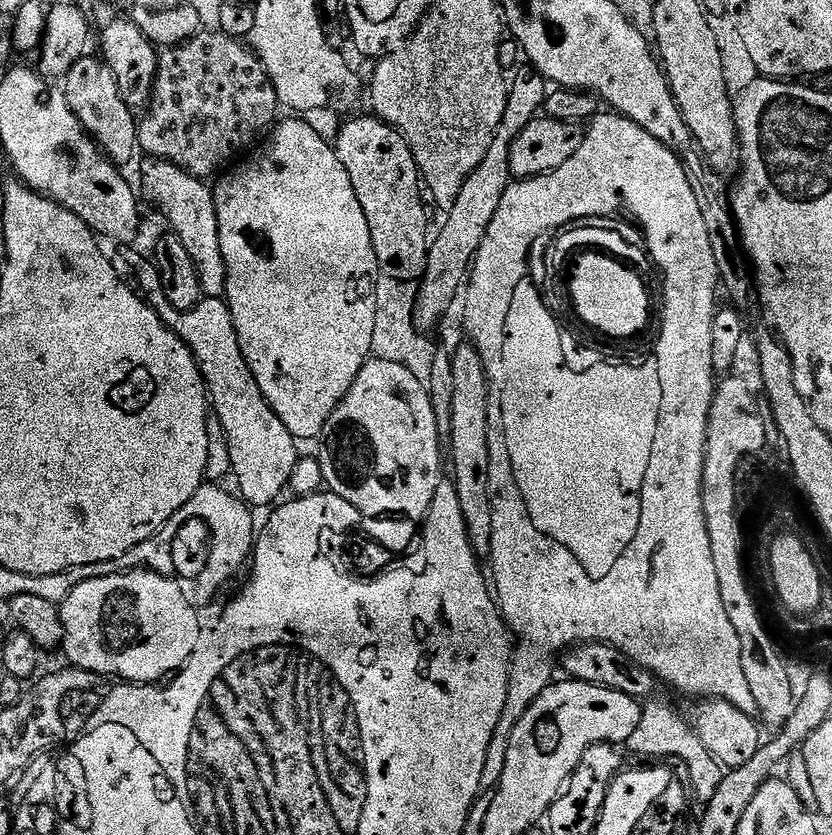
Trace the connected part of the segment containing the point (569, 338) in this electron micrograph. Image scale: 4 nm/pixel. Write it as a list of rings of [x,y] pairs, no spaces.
[[[597,114],[597,115],[595,115],[595,116],[593,116],[593,117],[592,117],[592,119],[591,119],[591,121],[590,121],[590,123],[589,123],[589,124],[588,124],[588,125],[587,125],[587,128],[586,128],[586,131],[585,131],[585,134],[584,134],[584,141],[583,141],[583,142],[582,142],[582,146],[578,146],[578,150],[574,150],[574,158],[566,158],[566,162],[562,162],[562,166],[558,166],[558,170],[554,170],[554,171],[553,171],[553,172],[547,172],[547,173],[546,173],[546,174],[542,174],[542,175],[541,175],[541,176],[531,176],[531,178],[530,178],[530,179],[528,179],[528,180],[516,180],[516,181],[515,181],[515,182],[512,182],[512,183],[509,183],[509,186],[508,186],[508,189],[507,189],[507,190],[506,190],[506,194],[502,194],[502,202],[498,202],[498,210],[497,210],[497,211],[496,211],[496,213],[495,213],[495,214],[494,214],[494,218],[493,218],[493,219],[492,219],[492,221],[491,221],[491,222],[490,222],[490,226],[489,226],[489,227],[488,227],[488,229],[487,229],[487,230],[486,230],[486,234],[485,234],[485,235],[484,235],[484,240],[483,240],[483,241],[482,241],[482,242],[481,242],[481,243],[480,243],[480,248],[479,248],[479,250],[478,250],[478,251],[477,251],[477,252],[476,252],[476,255],[475,255],[475,257],[474,257],[474,263],[473,263],[473,264],[472,264],[472,265],[471,265],[471,268],[470,268],[470,279],[469,279],[469,280],[468,280],[468,281],[467,281],[467,284],[466,284],[466,296],[467,296],[467,292],[468,292],[468,302],[467,302],[467,301],[466,301],[466,336],[467,336],[467,334],[468,334],[468,336],[467,336],[467,339],[468,339],[468,340],[469,340],[469,341],[471,341],[471,343],[473,343],[473,344],[475,344],[475,345],[476,345],[476,348],[477,348],[477,350],[478,350],[478,351],[479,351],[479,352],[480,352],[480,357],[481,357],[481,358],[482,358],[482,362],[483,362],[483,363],[484,363],[484,369],[485,369],[485,370],[486,370],[486,378],[487,378],[487,379],[488,379],[488,445],[489,445],[489,446],[490,446],[490,494],[489,494],[489,495],[488,495],[488,496],[489,496],[489,498],[490,498],[490,500],[491,500],[491,503],[492,503],[492,518],[493,518],[493,530],[492,530],[492,555],[491,555],[491,557],[490,557],[490,563],[492,563],[492,572],[491,572],[491,568],[490,568],[490,580],[491,580],[491,583],[492,583],[492,584],[493,584],[493,585],[494,585],[494,595],[495,595],[495,598],[496,598],[496,603],[497,603],[497,604],[499,604],[499,605],[500,605],[500,615],[501,615],[501,616],[503,616],[503,617],[504,617],[504,622],[505,622],[505,624],[507,624],[507,625],[508,625],[508,630],[509,630],[509,633],[511,633],[511,635],[512,635],[512,636],[513,636],[513,637],[514,637],[514,651],[513,651],[513,654],[512,654],[512,663],[511,663],[511,665],[510,665],[510,675],[509,675],[509,677],[508,677],[508,689],[507,689],[507,690],[506,690],[506,710],[502,710],[502,718],[498,718],[498,730],[494,730],[494,738],[490,738],[490,750],[486,750],[486,766],[485,766],[485,767],[484,767],[484,769],[482,769],[482,789],[484,789],[484,790],[492,790],[492,789],[495,789],[495,786],[496,786],[496,783],[497,783],[497,782],[498,782],[498,781],[500,781],[500,779],[501,779],[501,778],[502,778],[502,770],[503,770],[503,769],[504,769],[504,767],[505,767],[505,766],[506,766],[506,750],[507,750],[507,749],[508,749],[508,743],[509,743],[509,742],[510,742],[510,734],[514,734],[514,726],[515,726],[515,725],[516,725],[516,723],[518,723],[518,722],[519,722],[519,720],[520,720],[520,719],[521,719],[521,718],[522,718],[522,714],[526,714],[526,710],[527,710],[527,709],[528,709],[528,708],[529,708],[529,706],[531,706],[531,705],[532,705],[532,703],[534,703],[534,701],[535,701],[535,700],[537,700],[537,699],[538,699],[538,698],[539,698],[539,697],[540,697],[540,690],[541,690],[541,687],[542,687],[542,684],[541,684],[541,681],[540,681],[540,682],[538,682],[538,681],[536,681],[536,676],[540,676],[540,675],[542,675],[542,674],[543,674],[543,672],[544,672],[544,667],[546,667],[546,666],[547,666],[547,664],[548,664],[548,659],[550,659],[550,658],[551,658],[551,656],[552,656],[552,652],[556,652],[556,654],[560,654],[560,653],[563,653],[563,652],[564,652],[564,651],[565,651],[565,649],[567,649],[567,648],[568,648],[568,647],[569,647],[569,646],[577,646],[577,645],[579,645],[579,644],[588,644],[588,643],[590,643],[590,642],[592,642],[592,641],[601,641],[601,642],[603,642],[603,643],[605,643],[605,644],[608,644],[608,645],[609,645],[609,647],[611,647],[611,648],[617,648],[617,650],[618,650],[618,651],[619,651],[619,652],[621,652],[621,653],[622,653],[622,654],[626,654],[626,655],[627,655],[627,656],[629,656],[629,658],[630,658],[630,659],[631,659],[631,660],[632,660],[632,661],[634,661],[634,663],[636,663],[636,664],[637,664],[637,665],[638,665],[638,666],[642,666],[642,667],[643,667],[643,668],[645,668],[645,670],[646,670],[646,671],[647,671],[647,672],[650,672],[650,673],[652,673],[652,675],[653,675],[653,676],[655,676],[655,677],[656,677],[656,679],[657,679],[657,681],[660,681],[660,682],[663,682],[663,683],[664,683],[664,680],[665,680],[665,682],[666,682],[666,683],[668,683],[668,684],[669,684],[669,686],[670,686],[670,687],[672,687],[672,688],[677,688],[677,690],[678,690],[678,691],[680,691],[680,692],[685,692],[685,694],[686,694],[686,695],[688,695],[688,696],[696,696],[696,697],[695,697],[695,698],[715,698],[715,699],[717,699],[717,700],[725,700],[725,701],[726,701],[726,702],[730,702],[730,706],[734,706],[734,707],[735,707],[735,708],[737,708],[737,709],[738,709],[738,710],[742,710],[742,711],[743,711],[743,712],[745,712],[745,714],[747,714],[747,716],[750,716],[750,717],[755,717],[755,716],[756,716],[756,715],[757,715],[757,710],[756,710],[756,703],[755,703],[755,702],[754,702],[754,694],[750,694],[750,685],[748,685],[748,684],[747,684],[747,682],[746,682],[746,673],[744,673],[744,671],[743,671],[743,670],[742,670],[742,646],[738,646],[738,634],[734,634],[734,626],[730,626],[730,618],[726,618],[726,610],[725,610],[725,609],[724,609],[724,607],[723,607],[723,606],[722,606],[722,594],[721,594],[721,593],[720,593],[720,591],[719,591],[719,590],[718,590],[718,574],[717,574],[717,573],[715,573],[715,571],[714,571],[714,556],[713,556],[713,555],[712,555],[712,554],[710,554],[710,536],[709,536],[709,534],[708,534],[708,531],[707,531],[707,530],[706,530],[706,518],[705,518],[705,517],[704,517],[704,507],[703,507],[703,506],[702,506],[702,478],[703,478],[703,477],[704,477],[704,446],[705,446],[705,444],[706,444],[706,438],[707,438],[707,437],[708,437],[708,414],[709,414],[709,412],[710,412],[710,406],[711,406],[711,405],[712,405],[712,394],[713,394],[713,391],[714,391],[714,379],[713,379],[713,380],[712,380],[712,376],[713,376],[713,377],[714,377],[714,369],[713,369],[713,366],[712,366],[712,355],[711,355],[711,354],[710,354],[710,330],[714,330],[714,314],[715,314],[715,313],[716,313],[716,310],[717,310],[717,307],[718,307],[718,301],[716,301],[716,288],[717,288],[717,289],[718,289],[718,285],[719,285],[719,284],[720,284],[720,275],[719,275],[719,274],[718,274],[718,266],[717,266],[717,265],[716,265],[716,263],[715,263],[715,262],[714,262],[714,250],[710,250],[710,234],[706,234],[706,222],[702,222],[702,210],[698,210],[698,201],[696,201],[696,200],[695,200],[695,198],[694,198],[694,190],[690,190],[690,182],[686,182],[686,170],[682,170],[682,162],[678,162],[678,158],[677,158],[677,157],[676,157],[676,155],[674,155],[674,153],[672,153],[672,151],[671,151],[671,150],[670,150],[670,149],[668,149],[668,148],[667,148],[667,147],[666,147],[666,146],[662,146],[662,142],[658,142],[658,138],[654,138],[654,137],[653,137],[653,136],[651,136],[651,135],[650,135],[650,134],[646,134],[646,133],[645,133],[645,132],[643,132],[643,130],[641,130],[641,128],[640,128],[640,127],[638,127],[638,126],[637,126],[637,124],[635,124],[635,123],[634,123],[634,122],[633,122],[633,120],[627,120],[627,119],[626,119],[626,117],[624,117],[624,116],[621,116],[621,115],[619,115],[619,114],[607,114],[607,115],[608,115],[608,116],[604,116],[604,115],[605,115],[605,114]]]

